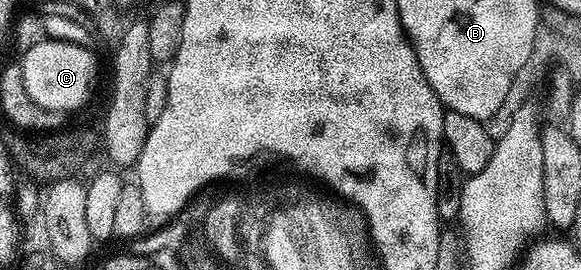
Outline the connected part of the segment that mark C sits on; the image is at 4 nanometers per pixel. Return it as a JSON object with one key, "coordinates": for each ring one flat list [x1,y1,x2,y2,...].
{"coordinates":[[47,39,34,47,23,50,22,57,24,58,19,64,22,67,22,79,26,79,26,92,30,94,30,99,34,99,38,107,46,107,50,111,62,111,65,115,72,115,75,109,82,108,92,93,92,80,96,77,96,61,92,55,94,55,92,49,81,45]]}

